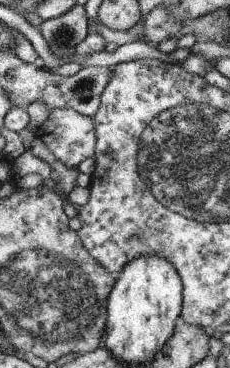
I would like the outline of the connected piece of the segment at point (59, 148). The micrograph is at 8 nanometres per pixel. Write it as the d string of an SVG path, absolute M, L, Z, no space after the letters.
M73 108L53 109L36 134L40 146L45 143L55 158L69 168L78 168L84 160L93 158L97 150L95 119Z

